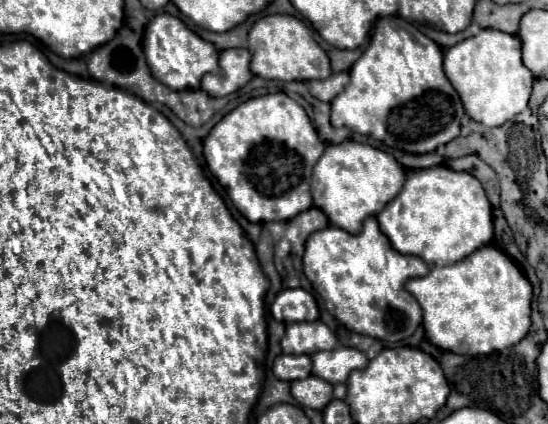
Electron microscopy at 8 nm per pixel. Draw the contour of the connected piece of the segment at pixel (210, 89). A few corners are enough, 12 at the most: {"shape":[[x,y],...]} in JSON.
{"shape":[[247,49],[219,53],[219,71],[201,79],[211,97],[225,97],[253,77]]}

